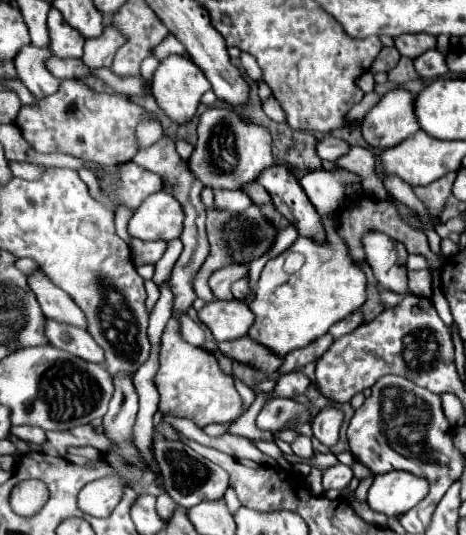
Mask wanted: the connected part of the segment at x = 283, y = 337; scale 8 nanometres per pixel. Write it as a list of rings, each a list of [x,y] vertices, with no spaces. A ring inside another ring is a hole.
[[[331,212],[323,216],[323,222],[327,230],[327,244],[319,246],[311,238],[299,236],[289,248],[295,252],[290,252],[286,261],[285,254],[281,254],[265,264],[257,282],[257,296],[249,304],[251,312],[255,314],[255,322],[249,328],[247,336],[253,342],[269,348],[279,358],[285,358],[285,354],[289,354],[291,350],[303,348],[319,336],[327,334],[327,330],[335,322],[343,320],[365,302],[365,274],[349,258],[345,242],[341,242],[341,238],[337,236],[335,214]],[[300,254],[303,254],[305,259]],[[283,262],[286,272],[283,272]]]

